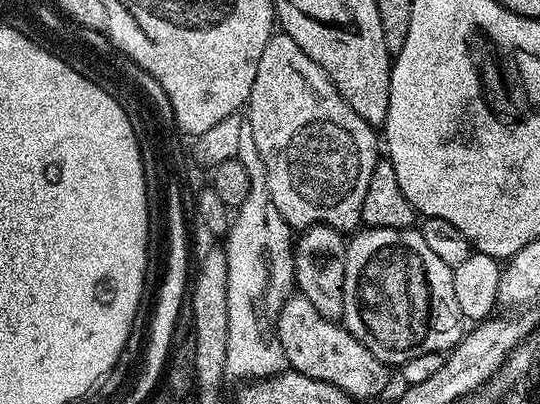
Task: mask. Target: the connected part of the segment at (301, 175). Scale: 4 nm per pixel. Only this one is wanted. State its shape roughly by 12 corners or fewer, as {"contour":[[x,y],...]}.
{"contour":[[289,35],[246,104],[288,226],[361,226],[377,132]]}

